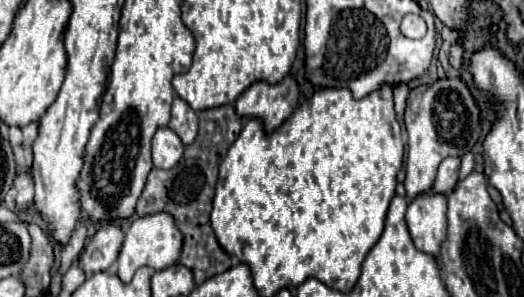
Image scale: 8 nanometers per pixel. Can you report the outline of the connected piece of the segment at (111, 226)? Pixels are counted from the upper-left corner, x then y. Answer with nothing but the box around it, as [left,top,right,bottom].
[82,223,124,275]

